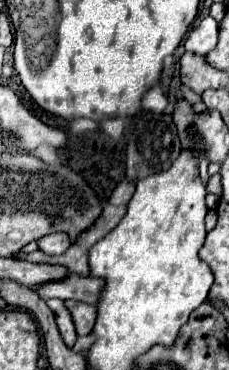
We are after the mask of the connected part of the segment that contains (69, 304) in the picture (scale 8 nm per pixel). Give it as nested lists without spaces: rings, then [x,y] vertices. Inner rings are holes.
[[[64,301],[64,305],[74,319],[76,333],[88,335],[96,323],[96,307],[88,305],[88,303],[78,303],[78,301]]]

